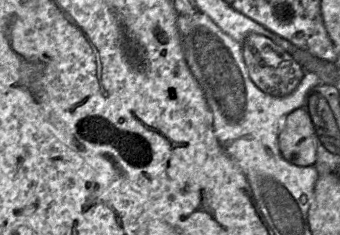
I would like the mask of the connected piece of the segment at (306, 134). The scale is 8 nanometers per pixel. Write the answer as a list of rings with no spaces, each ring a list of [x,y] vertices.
[[[300,107],[290,112],[278,136],[283,158],[296,166],[308,167],[316,163],[315,133],[306,109]]]

